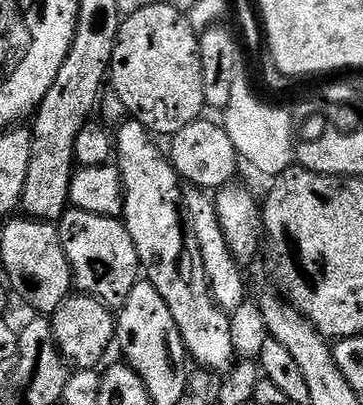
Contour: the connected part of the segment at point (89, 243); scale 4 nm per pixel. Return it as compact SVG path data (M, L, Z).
M71 208L59 218L57 229L63 251L71 265L74 285L82 293L99 299L108 307L122 306L141 278L137 248L122 221Z

